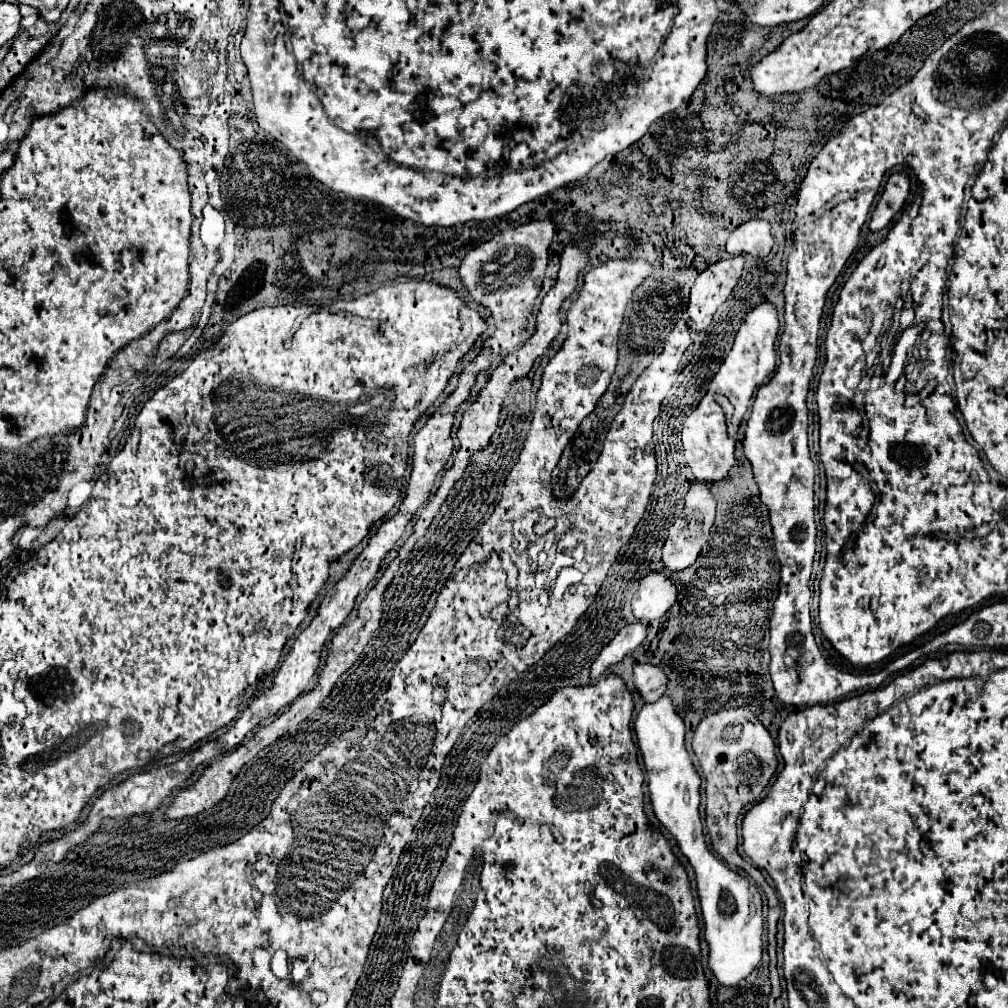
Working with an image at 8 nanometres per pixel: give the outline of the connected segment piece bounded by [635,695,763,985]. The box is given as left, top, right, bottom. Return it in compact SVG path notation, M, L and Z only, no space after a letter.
M663 695L655 703L645 703L635 719L635 733L643 753L649 795L655 817L677 839L681 853L689 859L697 875L701 913L705 921L705 939L709 943L709 967L721 985L737 985L761 961L763 901L757 885L731 871L705 843L699 817L701 777L685 749L685 723L675 711L671 699Z

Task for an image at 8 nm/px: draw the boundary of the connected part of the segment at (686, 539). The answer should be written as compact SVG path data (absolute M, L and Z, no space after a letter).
M694 481L684 497L684 501L683 511L675 519L675 523L669 527L667 539L665 539L665 545L663 545L661 561L663 561L665 569L671 571L671 573L681 571L681 569L685 569L685 567L695 563L701 547L709 541L709 529L711 529L713 519L716 516L717 502L705 483Z

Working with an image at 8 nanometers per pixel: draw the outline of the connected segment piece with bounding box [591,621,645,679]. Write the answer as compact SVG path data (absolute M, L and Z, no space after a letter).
M641 621L627 623L619 633L603 647L595 663L591 665L591 677L599 679L609 671L611 665L619 663L627 653L635 651L645 641L645 625Z

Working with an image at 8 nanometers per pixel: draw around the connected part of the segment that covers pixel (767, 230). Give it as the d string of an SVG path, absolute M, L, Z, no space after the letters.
M749 219L735 227L727 239L727 253L729 255L753 255L753 257L767 257L773 247L771 225L763 219Z

